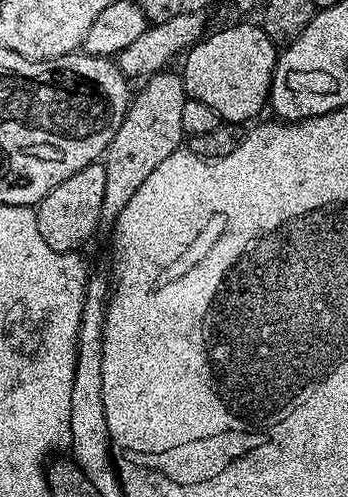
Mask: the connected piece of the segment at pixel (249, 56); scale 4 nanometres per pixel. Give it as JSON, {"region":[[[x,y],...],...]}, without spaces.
{"region":[[[239,22],[224,30],[213,30],[186,51],[181,69],[183,87],[190,97],[209,104],[209,108],[213,108],[213,112],[217,112],[224,123],[250,123],[260,117],[258,114],[263,106],[265,110],[271,97],[276,44],[269,40],[262,25],[256,23],[254,26],[251,22]]]}

